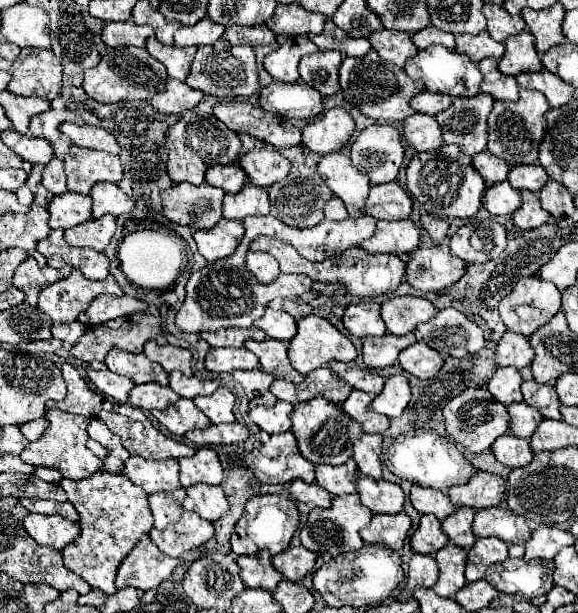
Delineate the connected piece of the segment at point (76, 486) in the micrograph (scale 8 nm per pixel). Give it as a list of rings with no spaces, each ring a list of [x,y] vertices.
[[[95,473],[79,481],[63,479],[61,487],[81,517],[79,537],[61,551],[63,565],[85,579],[91,587],[113,595],[117,591],[115,573],[121,559],[131,551],[135,541],[139,541],[141,535],[149,533],[153,527],[153,513],[147,505],[147,493],[133,485],[127,477],[111,473]]]

